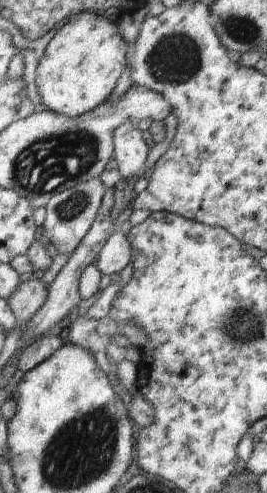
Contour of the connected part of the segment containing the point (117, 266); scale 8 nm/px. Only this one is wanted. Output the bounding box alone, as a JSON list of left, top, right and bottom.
[97,229,133,275]

